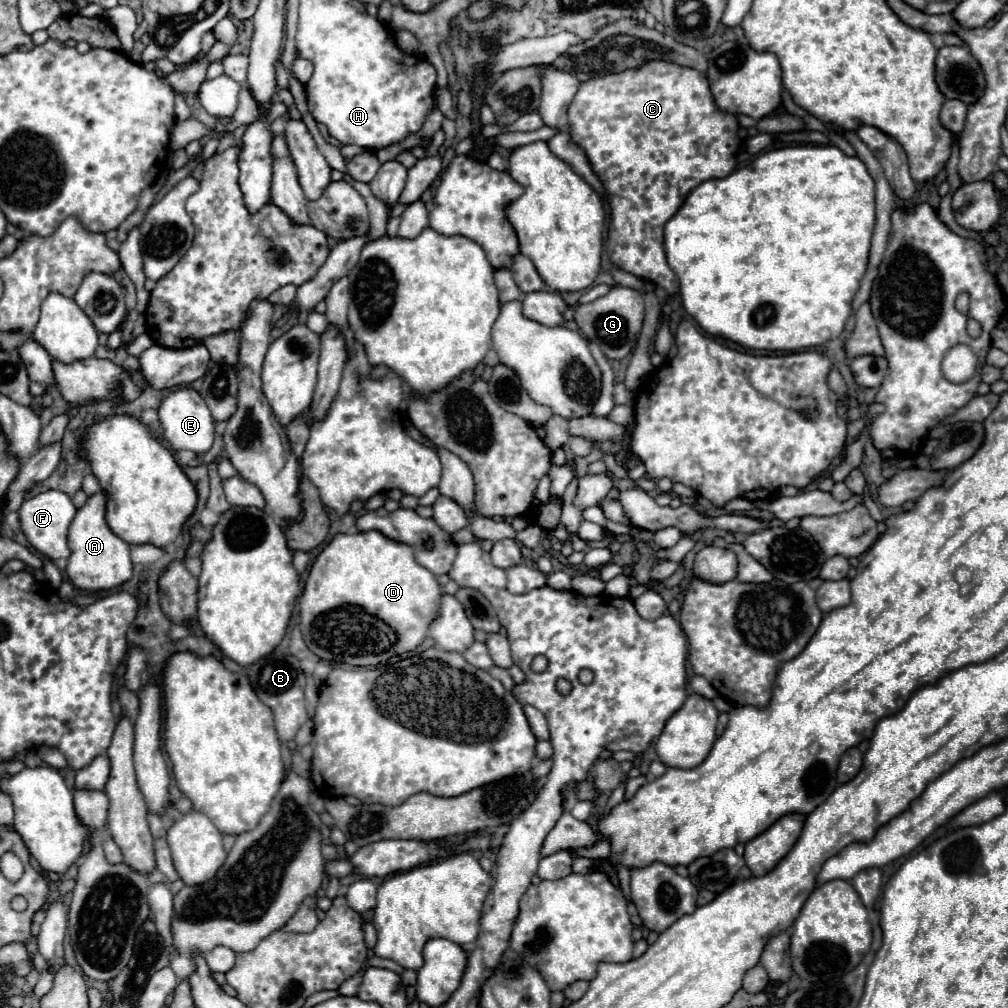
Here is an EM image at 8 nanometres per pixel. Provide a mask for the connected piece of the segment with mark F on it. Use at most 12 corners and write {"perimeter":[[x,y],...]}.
{"perimeter":[[60,490],[26,498],[24,536],[50,560],[70,556],[76,508]]}

